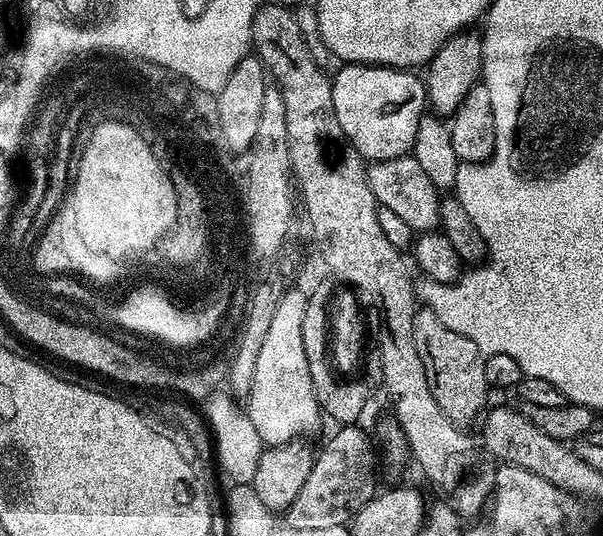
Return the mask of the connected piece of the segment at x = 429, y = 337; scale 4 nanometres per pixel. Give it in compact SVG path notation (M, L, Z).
M427 307L415 310L414 340L424 361L424 373L428 377L432 397L436 397L436 405L444 409L453 423L467 425L474 418L477 420L487 406L488 384L484 373L486 361L482 351L472 341L468 341L468 337L460 337L460 333L448 329L448 325L444 325L444 321L440 321L440 317L436 317L436 313Z

